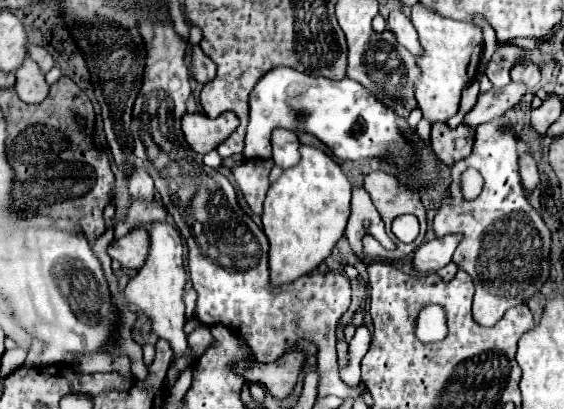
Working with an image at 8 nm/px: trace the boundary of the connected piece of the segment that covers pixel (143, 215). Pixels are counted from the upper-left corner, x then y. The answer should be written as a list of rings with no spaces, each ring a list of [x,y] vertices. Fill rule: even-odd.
[[[153,200],[153,202],[135,202],[129,206],[127,222],[131,228],[139,226],[151,226],[151,222],[163,222],[165,220],[165,208]]]

